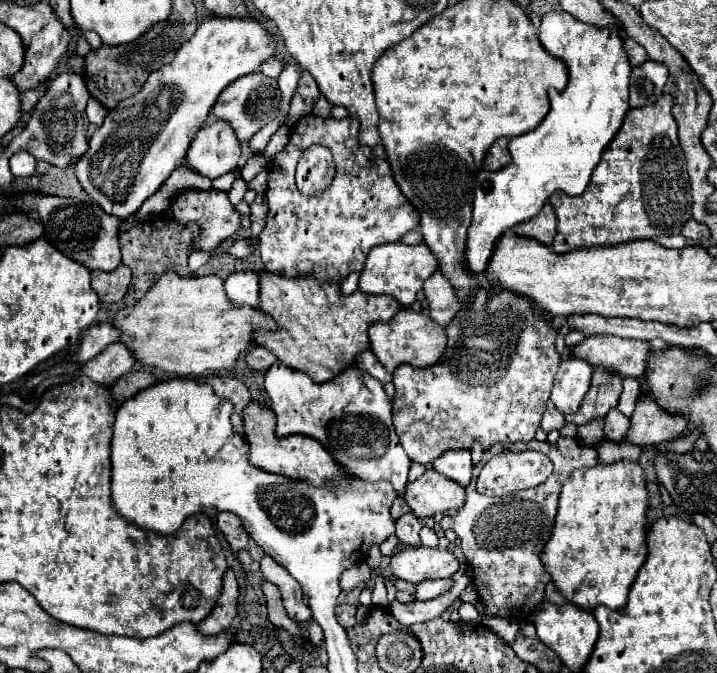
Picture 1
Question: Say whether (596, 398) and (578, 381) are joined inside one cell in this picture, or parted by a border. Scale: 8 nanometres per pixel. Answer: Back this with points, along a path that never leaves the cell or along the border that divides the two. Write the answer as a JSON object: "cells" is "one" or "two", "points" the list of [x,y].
{"cells":"two","points":[[565,415],[578,411],[578,408],[580,407],[580,404],[582,403],[584,396],[588,393],[588,390],[590,389],[591,379],[595,367]]}

